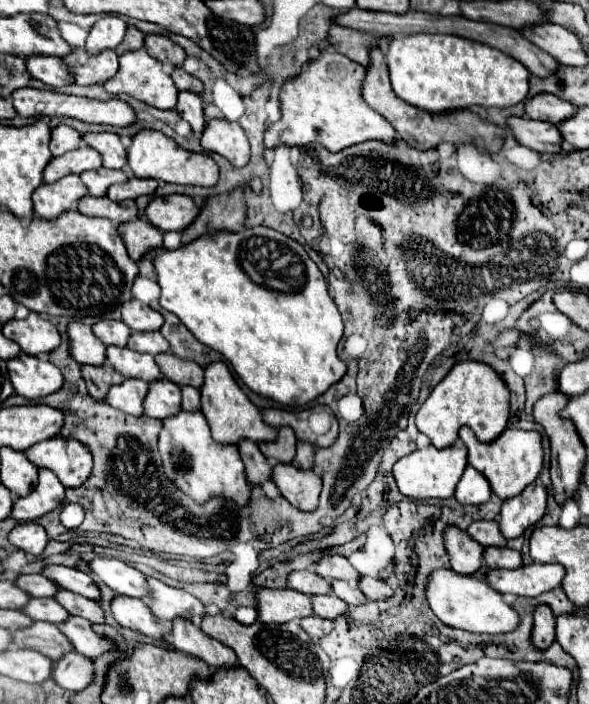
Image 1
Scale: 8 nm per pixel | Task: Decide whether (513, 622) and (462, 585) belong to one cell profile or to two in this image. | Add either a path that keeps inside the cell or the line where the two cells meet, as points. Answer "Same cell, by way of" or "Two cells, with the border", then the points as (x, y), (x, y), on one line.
Same cell, by way of (477, 604)

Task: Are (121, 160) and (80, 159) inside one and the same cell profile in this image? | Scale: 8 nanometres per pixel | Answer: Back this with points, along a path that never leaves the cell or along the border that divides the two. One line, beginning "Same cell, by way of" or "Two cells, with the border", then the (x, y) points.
Two cells, with the border (83, 144), (89, 145), (91, 148), (94, 148), (95, 150), (97, 150), (97, 152), (99, 152), (99, 154), (102, 156), (102, 167)

